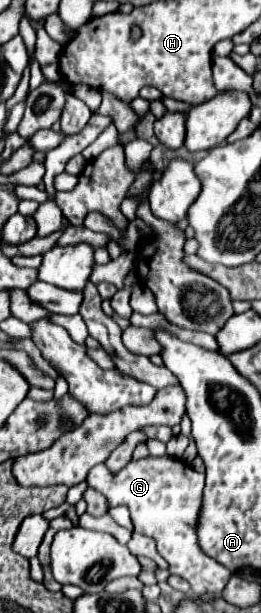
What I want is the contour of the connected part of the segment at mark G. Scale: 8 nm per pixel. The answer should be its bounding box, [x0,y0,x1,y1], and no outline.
[86,456,230,594]

